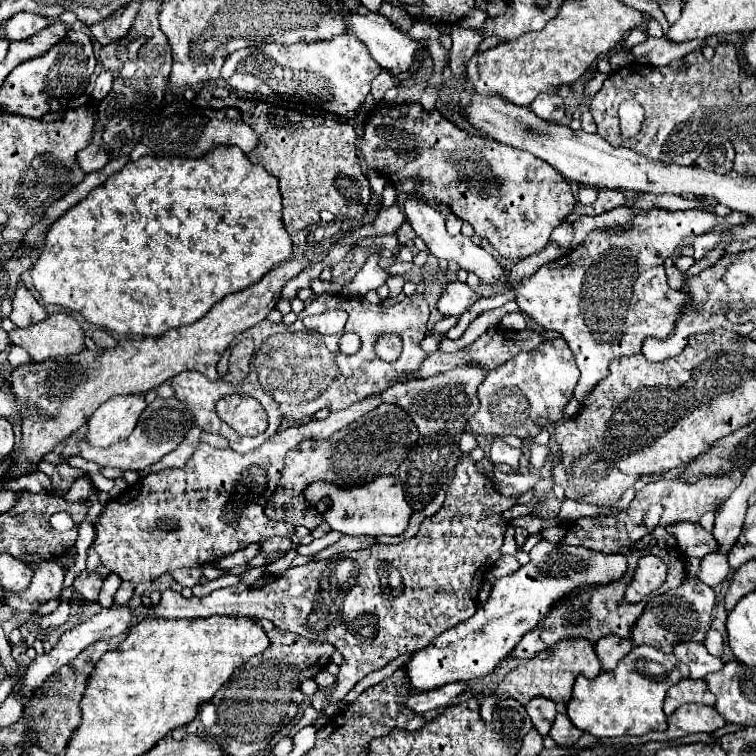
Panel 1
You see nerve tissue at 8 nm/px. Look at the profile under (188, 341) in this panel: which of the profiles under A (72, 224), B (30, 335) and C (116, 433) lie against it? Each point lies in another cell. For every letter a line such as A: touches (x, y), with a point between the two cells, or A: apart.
A: touches (217, 302)
B: touches (57, 358)
C: touches (110, 398)

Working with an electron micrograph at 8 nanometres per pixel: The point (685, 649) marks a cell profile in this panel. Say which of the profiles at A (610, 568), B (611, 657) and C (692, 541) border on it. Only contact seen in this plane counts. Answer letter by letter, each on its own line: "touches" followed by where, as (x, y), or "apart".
A: apart
B: apart
C: apart

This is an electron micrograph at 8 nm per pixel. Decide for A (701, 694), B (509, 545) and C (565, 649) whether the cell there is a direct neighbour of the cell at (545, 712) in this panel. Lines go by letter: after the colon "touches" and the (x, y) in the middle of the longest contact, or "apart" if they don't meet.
A: apart
B: apart
C: touches (544, 696)

